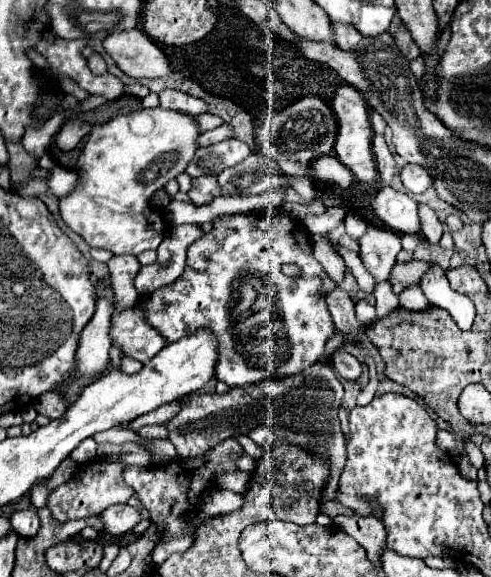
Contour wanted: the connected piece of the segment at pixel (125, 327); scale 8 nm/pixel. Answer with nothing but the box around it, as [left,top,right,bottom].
[96,284,166,362]

